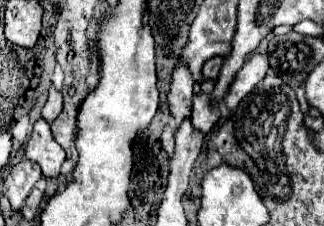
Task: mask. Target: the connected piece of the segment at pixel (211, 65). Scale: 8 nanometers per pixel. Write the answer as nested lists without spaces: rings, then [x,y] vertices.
[[[221,56],[207,60],[207,62],[203,64],[203,76],[217,80],[217,78],[219,78],[219,68],[223,66],[223,60],[225,60],[225,58],[221,58]]]

